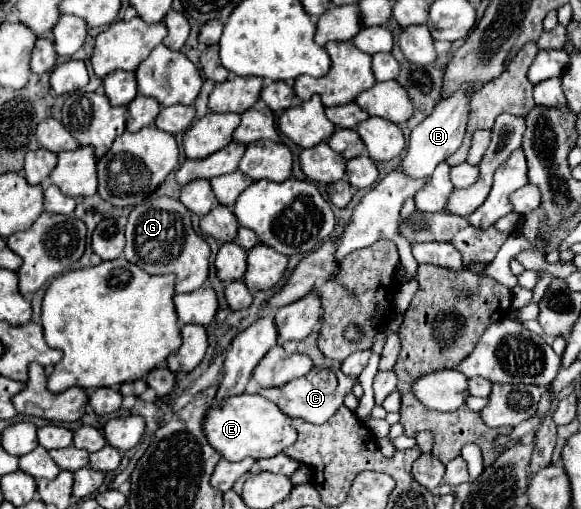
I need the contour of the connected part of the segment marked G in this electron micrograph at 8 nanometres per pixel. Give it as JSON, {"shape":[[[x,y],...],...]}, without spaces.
{"shape":[[[148,197],[136,205],[126,223],[124,257],[150,275],[176,275],[176,293],[204,285],[210,269],[210,245],[194,231],[190,211],[174,197]]]}

